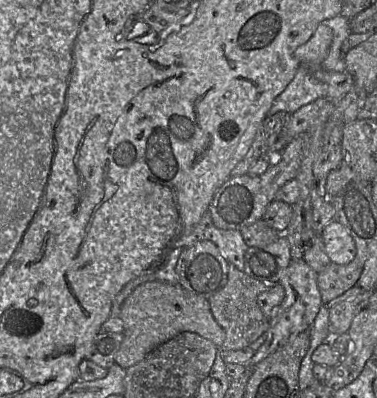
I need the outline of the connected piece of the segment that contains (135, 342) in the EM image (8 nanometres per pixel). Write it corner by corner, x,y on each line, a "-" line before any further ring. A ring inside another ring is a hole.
151,281
139,285
122,303
119,317
124,323
124,339
115,356
115,363
124,369
142,361
152,350
183,332
194,332
221,348
225,331
214,319
207,298
195,295
180,285

